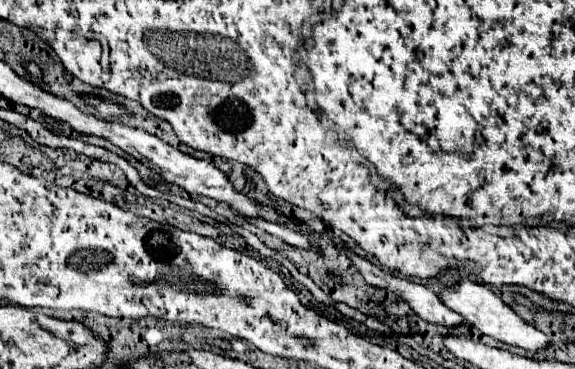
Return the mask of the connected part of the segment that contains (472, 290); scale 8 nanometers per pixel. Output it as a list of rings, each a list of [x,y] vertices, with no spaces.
[[[462,279],[458,281],[458,285],[454,287],[448,287],[444,289],[442,293],[438,293],[440,301],[456,311],[458,315],[462,315],[472,327],[476,327],[480,333],[484,335],[490,335],[502,343],[508,343],[508,345],[518,345],[526,351],[538,351],[538,349],[544,349],[548,347],[548,337],[544,333],[540,333],[538,329],[534,329],[532,325],[524,323],[498,295],[494,295],[488,287],[480,285],[480,283],[474,283],[474,281],[468,281],[468,279]]]

